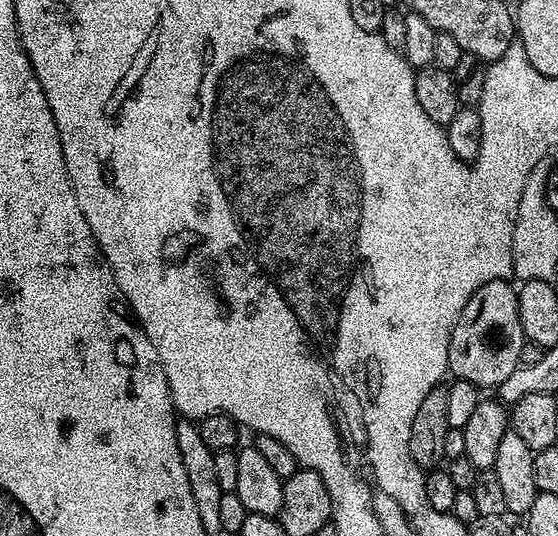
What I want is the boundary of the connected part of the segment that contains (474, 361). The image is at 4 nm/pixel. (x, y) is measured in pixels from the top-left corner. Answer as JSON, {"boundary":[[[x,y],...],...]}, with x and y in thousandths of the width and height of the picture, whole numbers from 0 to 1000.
{"boundary":[[[914,522],[878,524],[858,537],[833,565],[805,632],[801,687],[824,711],[860,722],[892,722],[932,681],[941,638],[930,550]]]}

